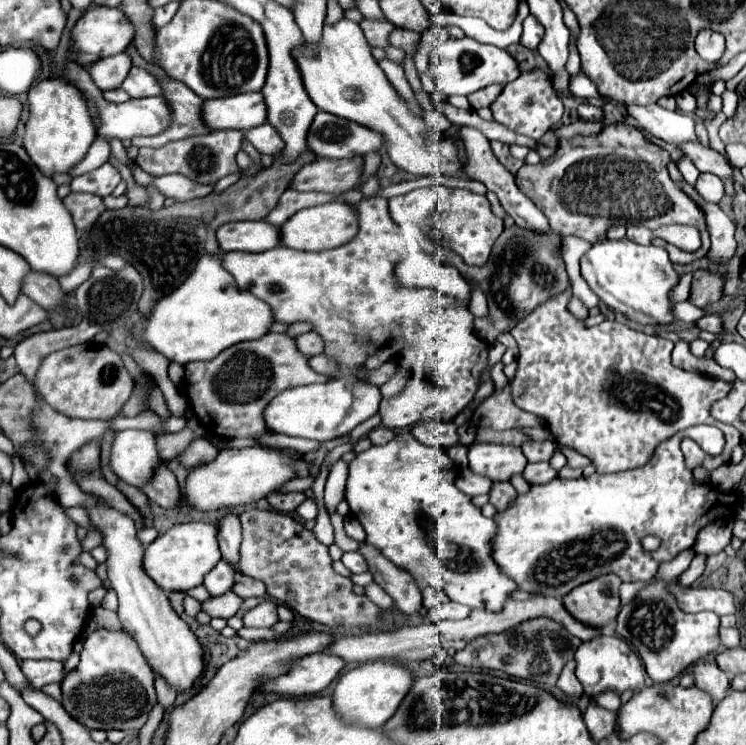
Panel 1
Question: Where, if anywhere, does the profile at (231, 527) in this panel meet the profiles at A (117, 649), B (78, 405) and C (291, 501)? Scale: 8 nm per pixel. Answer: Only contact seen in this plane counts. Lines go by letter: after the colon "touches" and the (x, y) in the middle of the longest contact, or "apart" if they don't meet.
A: apart
B: apart
C: apart

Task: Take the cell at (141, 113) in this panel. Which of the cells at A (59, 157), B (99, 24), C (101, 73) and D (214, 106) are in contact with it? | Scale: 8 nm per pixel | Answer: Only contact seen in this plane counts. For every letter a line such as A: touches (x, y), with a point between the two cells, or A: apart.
A: touches (75, 85)
B: touches (79, 63)
C: touches (93, 80)
D: apart

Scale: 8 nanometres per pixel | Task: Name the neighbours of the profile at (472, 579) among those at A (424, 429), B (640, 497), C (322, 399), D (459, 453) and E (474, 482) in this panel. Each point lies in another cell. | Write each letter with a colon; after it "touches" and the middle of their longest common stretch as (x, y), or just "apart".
A: touches (421, 442)
B: touches (495, 562)
C: apart
D: touches (451, 459)
E: touches (459, 488)

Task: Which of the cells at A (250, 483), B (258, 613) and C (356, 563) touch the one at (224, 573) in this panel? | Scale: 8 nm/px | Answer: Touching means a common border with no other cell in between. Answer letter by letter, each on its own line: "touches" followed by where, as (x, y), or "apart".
A: apart
B: apart
C: apart

